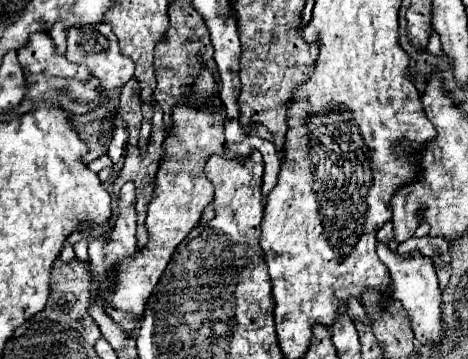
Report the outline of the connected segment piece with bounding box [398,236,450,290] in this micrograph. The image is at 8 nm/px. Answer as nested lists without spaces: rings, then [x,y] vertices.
[[[424,236],[424,238],[410,238],[404,242],[404,246],[398,244],[398,252],[408,252],[408,248],[420,250],[422,254],[430,256],[434,262],[434,268],[438,272],[438,280],[442,290],[448,284],[450,278],[450,256],[448,256],[448,242],[442,236]]]

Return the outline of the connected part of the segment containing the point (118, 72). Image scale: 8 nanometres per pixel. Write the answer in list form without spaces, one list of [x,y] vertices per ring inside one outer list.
[[[106,22],[86,24],[86,26],[72,26],[72,28],[68,28],[66,38],[68,38],[66,58],[76,62],[76,64],[86,64],[90,74],[100,78],[102,88],[106,88],[106,90],[120,88],[122,84],[126,84],[134,76],[134,62],[128,60],[128,56],[120,54],[118,40],[116,40],[114,32],[110,30],[110,26]]]

